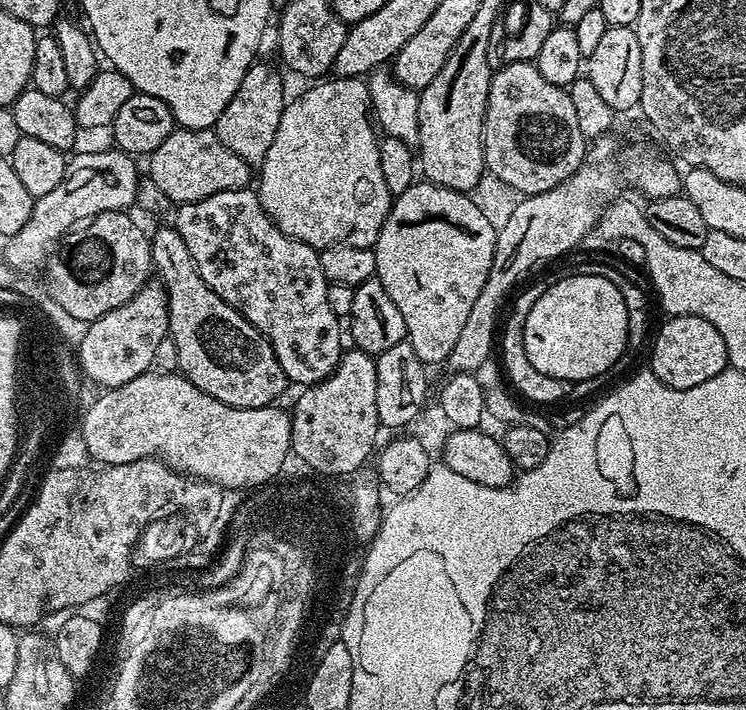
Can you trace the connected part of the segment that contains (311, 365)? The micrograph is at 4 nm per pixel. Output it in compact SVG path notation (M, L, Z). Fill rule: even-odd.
M251 187L222 190L218 194L210 194L210 198L202 198L198 202L179 205L175 209L175 214L175 230L182 238L182 242L186 242L186 250L190 250L190 258L194 258L194 266L198 270L202 282L206 282L206 286L210 286L210 290L214 294L218 294L218 298L222 298L227 304L234 306L234 310L242 313L271 342L272 349L282 366L285 377L291 383L293 380L294 383L300 384L299 386L311 386L326 379L338 366L342 355L342 347L340 348L340 324L342 324L342 320L341 317L334 314L334 310L330 310L330 302L326 302L326 290L329 282L322 274L319 251L311 248L308 244L304 244L301 240L287 236L266 214L266 210L260 204L259 195Z

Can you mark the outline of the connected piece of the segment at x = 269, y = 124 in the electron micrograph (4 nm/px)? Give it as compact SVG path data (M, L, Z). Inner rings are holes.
M257 62L246 70L246 78L242 78L242 86L234 90L234 98L226 102L226 110L214 125L216 136L242 162L249 166L259 166L264 163L266 150L274 142L274 134L278 134L278 122L282 122L286 95L284 96L284 80L268 64Z

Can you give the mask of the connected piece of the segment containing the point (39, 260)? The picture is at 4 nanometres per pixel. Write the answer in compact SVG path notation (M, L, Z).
M111 150L102 153L77 151L67 161L64 177L50 194L35 197L26 226L7 237L4 260L16 272L34 272L47 263L56 245L81 222L92 220L103 212L119 212L135 205L136 191L142 176L136 173L137 161L128 153Z

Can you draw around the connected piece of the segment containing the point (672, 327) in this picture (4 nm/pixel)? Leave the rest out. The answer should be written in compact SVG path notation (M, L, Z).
M673 316L665 321L657 332L655 329L654 339L651 341L650 371L657 380L671 388L686 390L690 386L702 386L702 382L710 382L714 374L729 367L726 342L722 342L722 334L718 334L718 330L710 322L706 322L706 318Z

